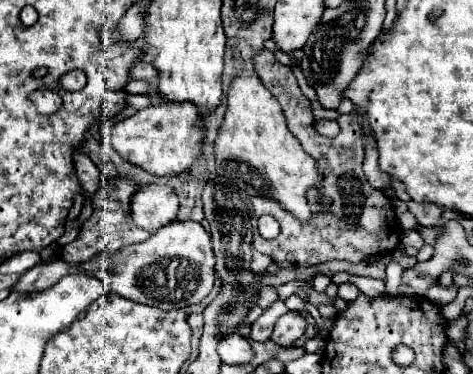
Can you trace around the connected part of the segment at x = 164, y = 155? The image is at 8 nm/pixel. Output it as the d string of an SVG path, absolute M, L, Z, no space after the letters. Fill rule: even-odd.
M161 103L157 107L145 107L145 109L137 111L135 115L115 123L109 133L109 143L131 165L141 167L157 177L171 177L171 175L179 175L193 161L197 161L197 157L201 153L201 139L203 139L201 125L203 125L203 119L199 117L197 107L193 103Z

